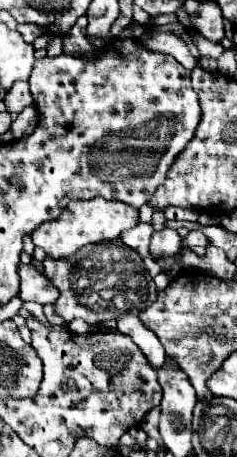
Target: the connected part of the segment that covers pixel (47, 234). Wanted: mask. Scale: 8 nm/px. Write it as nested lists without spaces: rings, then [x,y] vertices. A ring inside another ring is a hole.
[[[93,198],[93,200],[75,200],[63,214],[35,230],[31,234],[33,244],[43,248],[51,258],[71,258],[81,246],[87,244],[101,244],[111,242],[121,236],[123,230],[133,228],[139,222],[139,210],[133,206],[127,206],[117,200],[105,200],[105,198]]]

